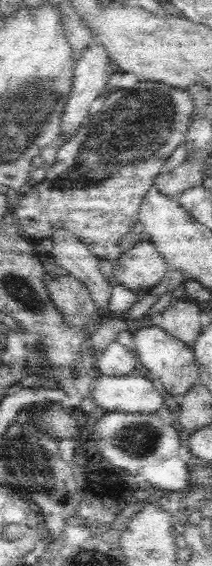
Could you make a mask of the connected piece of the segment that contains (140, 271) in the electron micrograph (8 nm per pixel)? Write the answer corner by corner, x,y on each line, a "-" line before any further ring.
141,241
119,256
112,277
116,284
145,292
153,288
168,269
155,245
151,241

